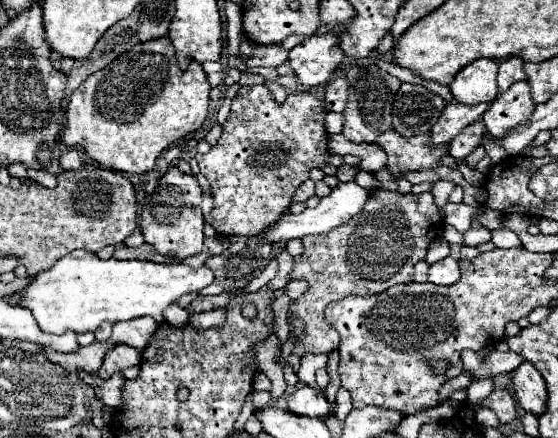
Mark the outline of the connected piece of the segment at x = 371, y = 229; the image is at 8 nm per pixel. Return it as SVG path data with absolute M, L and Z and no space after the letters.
M376 191L364 205L362 213L336 227L334 231L322 235L306 235L302 237L304 255L296 257L292 279L306 279L310 289L300 299L292 301L290 313L304 319L306 333L294 345L296 355L304 353L330 353L338 349L338 335L330 325L322 325L326 321L316 319L324 315L324 309L332 301L340 301L350 295L376 295L386 291L398 283L410 283L414 265L426 257L428 245L442 235L442 215L434 205L434 197L430 193L408 193L402 195L398 191Z

